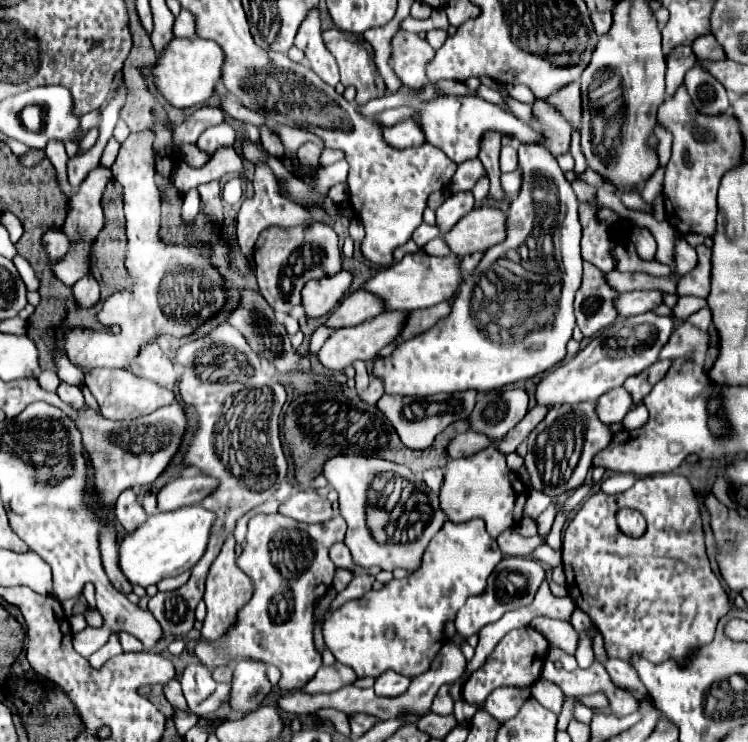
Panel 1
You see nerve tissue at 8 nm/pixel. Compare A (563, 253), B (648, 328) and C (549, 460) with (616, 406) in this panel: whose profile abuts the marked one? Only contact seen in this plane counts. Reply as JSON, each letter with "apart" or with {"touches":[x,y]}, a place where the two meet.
{"A":"apart","B":{"touches":[608,391]},"C":{"touches":[597,416]}}

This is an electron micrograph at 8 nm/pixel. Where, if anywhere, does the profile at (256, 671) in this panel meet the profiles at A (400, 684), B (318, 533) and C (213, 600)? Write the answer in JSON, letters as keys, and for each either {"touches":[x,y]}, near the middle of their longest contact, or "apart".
{"A":"apart","B":{"touches":[252,659]},"C":"apart"}

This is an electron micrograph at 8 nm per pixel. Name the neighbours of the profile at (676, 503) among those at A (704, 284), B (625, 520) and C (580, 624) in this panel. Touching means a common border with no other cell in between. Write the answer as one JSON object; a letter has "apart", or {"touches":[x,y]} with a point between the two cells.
{"A":"apart","B":{"touches":[626,533]},"C":{"touches":[587,616]}}

